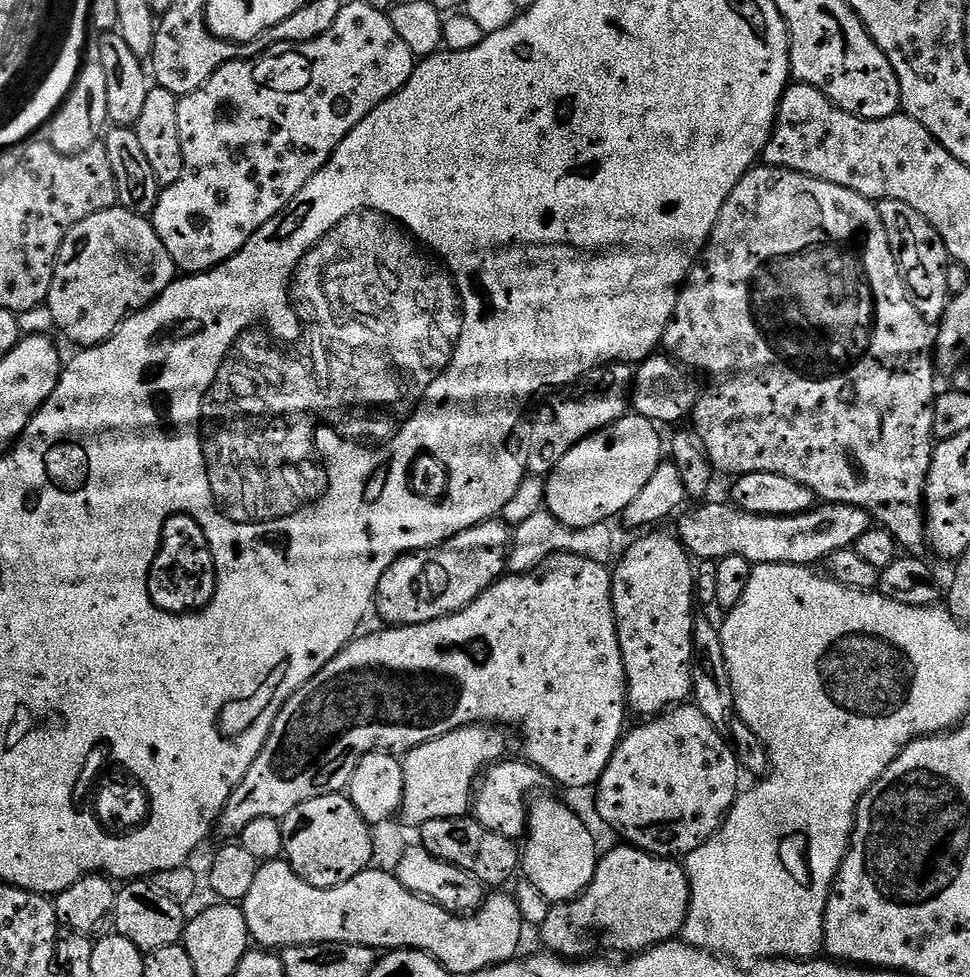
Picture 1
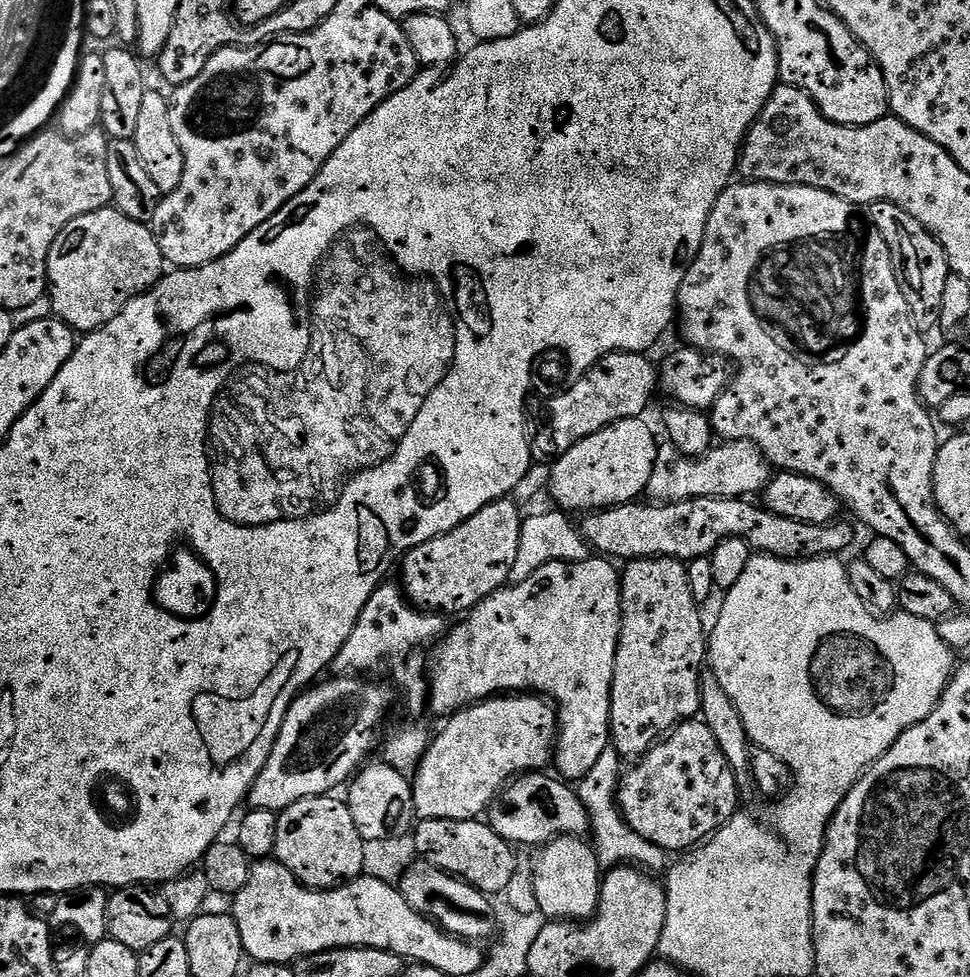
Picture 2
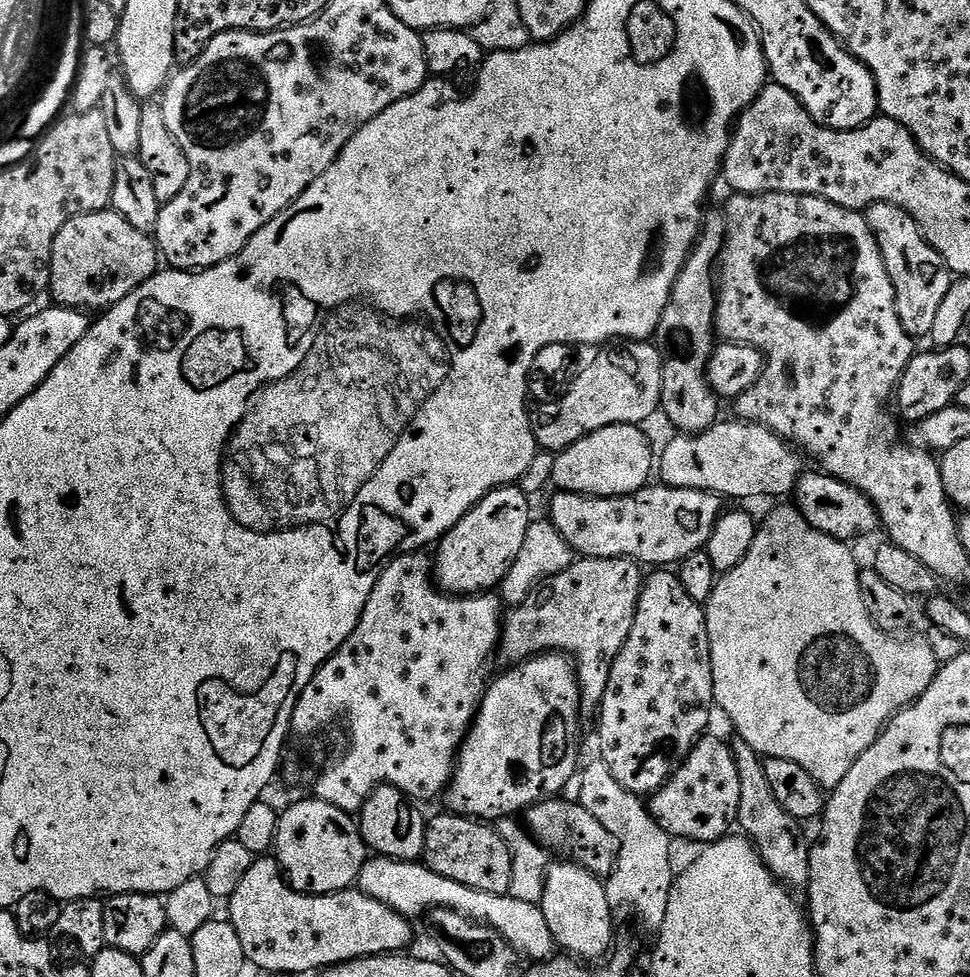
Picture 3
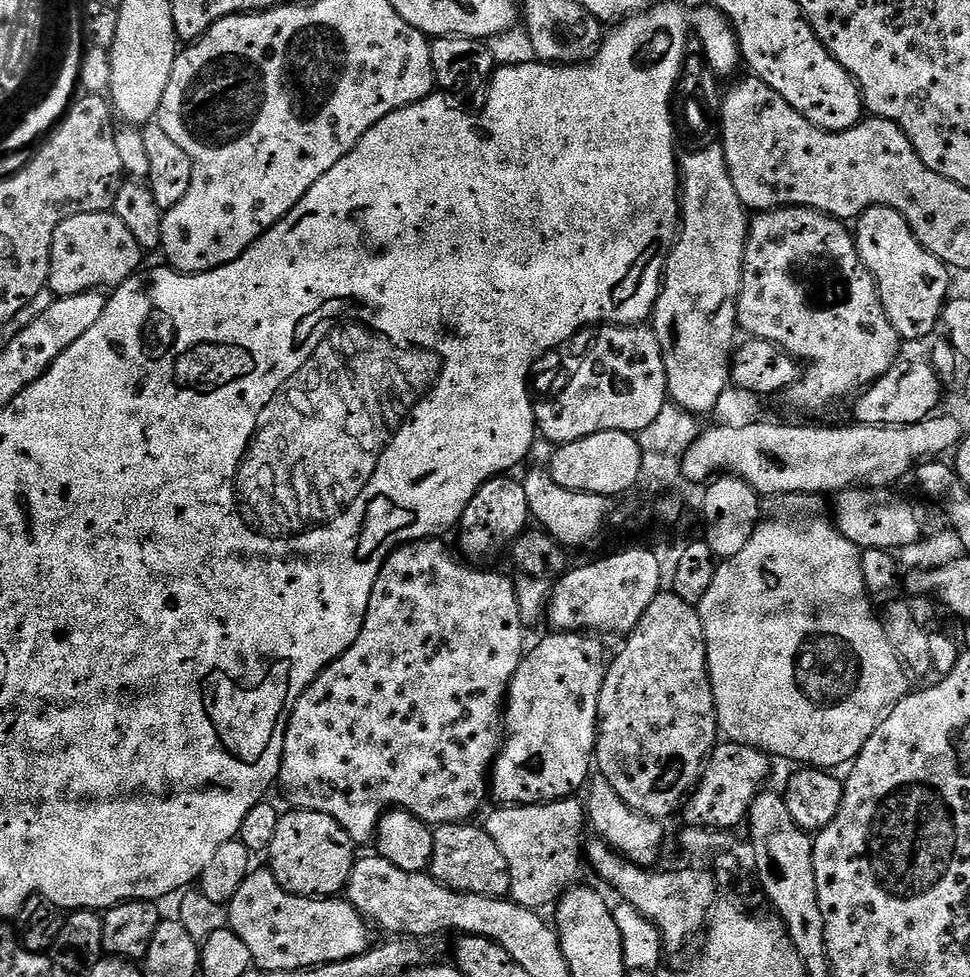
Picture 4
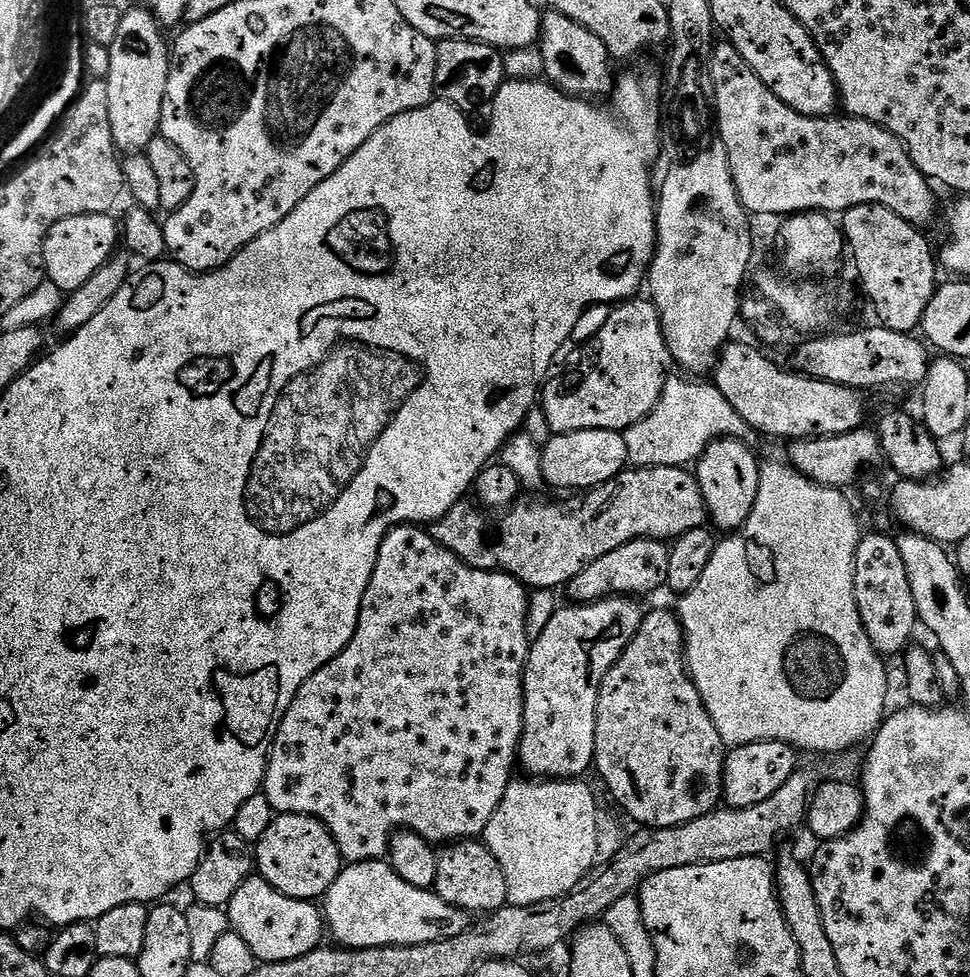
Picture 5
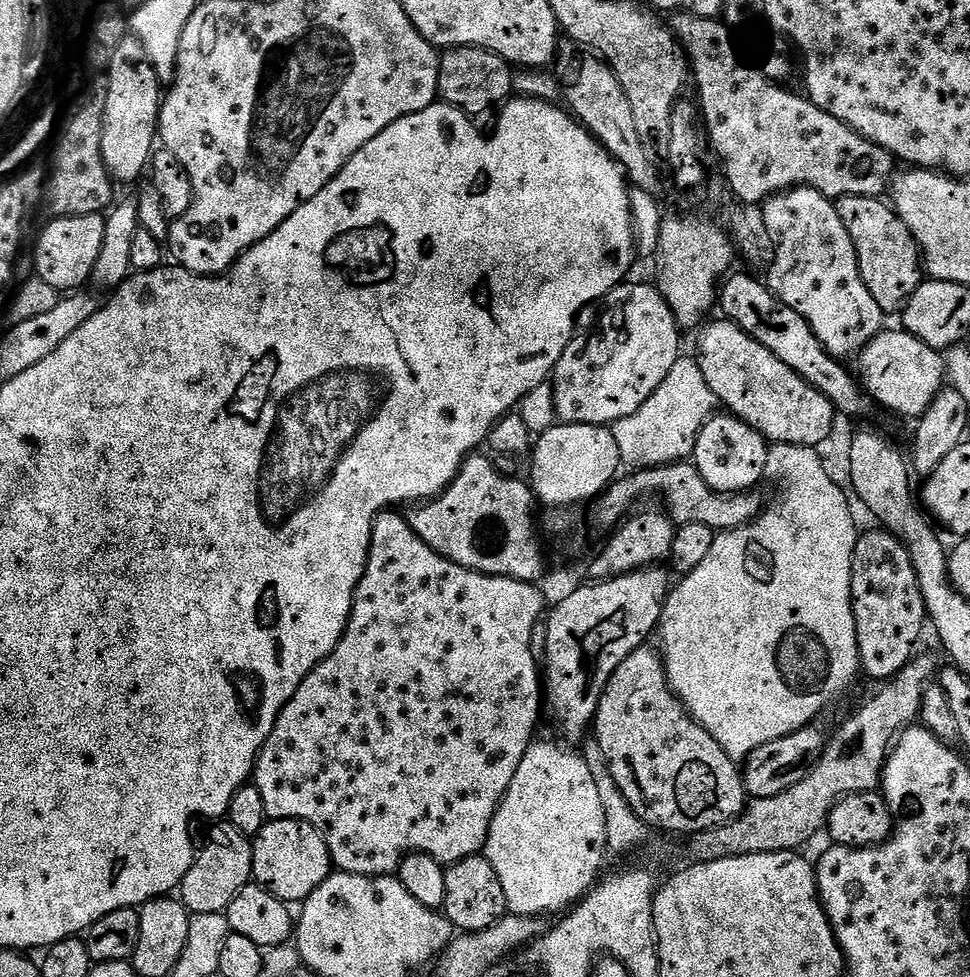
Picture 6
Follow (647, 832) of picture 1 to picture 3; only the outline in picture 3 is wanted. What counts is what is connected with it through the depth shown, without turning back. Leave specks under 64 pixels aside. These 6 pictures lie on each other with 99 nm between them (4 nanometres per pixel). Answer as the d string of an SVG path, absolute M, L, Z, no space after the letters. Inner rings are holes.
M712 735L701 736L691 754L680 763L672 777L650 797L652 817L658 822L658 826L662 826L662 830L666 830L673 838L681 836L684 840L697 840L697 845L700 846L707 846L729 835L731 828L728 827L737 823L738 798L742 798L742 785L738 783L738 766L736 759L732 757L732 749Z

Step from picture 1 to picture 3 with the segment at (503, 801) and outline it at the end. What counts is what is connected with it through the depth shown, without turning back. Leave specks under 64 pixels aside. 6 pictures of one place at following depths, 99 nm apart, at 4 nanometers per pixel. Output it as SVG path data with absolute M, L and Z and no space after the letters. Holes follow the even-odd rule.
M553 798L539 800L538 803L527 809L527 831L533 840L539 842L545 849L556 852L568 852L567 859L573 864L581 864L587 872L595 876L607 878L616 869L616 855L618 854L618 842L590 810L586 810L575 799Z

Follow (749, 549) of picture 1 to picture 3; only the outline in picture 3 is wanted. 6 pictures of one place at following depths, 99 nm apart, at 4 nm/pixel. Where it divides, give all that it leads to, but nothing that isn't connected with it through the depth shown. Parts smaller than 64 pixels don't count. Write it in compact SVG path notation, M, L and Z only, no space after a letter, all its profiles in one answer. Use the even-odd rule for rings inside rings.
M663 482L649 483L625 496L583 496L577 492L559 490L553 493L546 519L558 530L577 557L589 560L622 558L635 560L641 566L676 566L690 554L705 551L710 542L710 534L726 508L725 501L714 492L670 488Z

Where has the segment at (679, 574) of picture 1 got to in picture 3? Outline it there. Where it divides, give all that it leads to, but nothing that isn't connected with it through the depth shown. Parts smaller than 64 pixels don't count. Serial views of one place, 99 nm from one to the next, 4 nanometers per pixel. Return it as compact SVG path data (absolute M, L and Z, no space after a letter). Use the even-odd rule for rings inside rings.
M675 571L653 572L656 573L645 579L640 590L634 626L618 658L614 658L610 682L606 682L606 694L595 721L596 740L600 743L599 759L610 766L610 774L614 774L626 790L641 798L651 797L659 790L691 754L700 737L709 731L708 723L712 720L716 698L704 608L686 594Z

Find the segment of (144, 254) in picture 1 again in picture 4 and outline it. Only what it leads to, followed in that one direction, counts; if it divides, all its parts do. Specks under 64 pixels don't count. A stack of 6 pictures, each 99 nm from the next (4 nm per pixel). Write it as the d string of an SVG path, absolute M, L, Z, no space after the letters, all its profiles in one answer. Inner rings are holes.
M80 212L77 216L66 218L58 230L54 230L48 287L56 298L114 290L141 271L140 256L142 250L138 242L134 242L134 234L130 234L130 229L115 212Z

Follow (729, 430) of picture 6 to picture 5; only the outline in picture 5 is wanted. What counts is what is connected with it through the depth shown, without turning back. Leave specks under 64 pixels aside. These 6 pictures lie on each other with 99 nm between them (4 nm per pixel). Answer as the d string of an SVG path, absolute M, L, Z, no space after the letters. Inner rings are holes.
M735 438L715 440L694 465L694 475L708 507L708 519L724 534L737 532L744 525L750 510L754 510L754 498L758 498L762 464L748 446Z

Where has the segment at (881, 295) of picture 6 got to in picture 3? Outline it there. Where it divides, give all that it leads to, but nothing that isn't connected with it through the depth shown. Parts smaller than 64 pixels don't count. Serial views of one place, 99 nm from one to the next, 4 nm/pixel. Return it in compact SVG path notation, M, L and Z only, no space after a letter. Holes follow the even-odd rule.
M872 204L866 209L866 215L870 230L886 262L890 282L894 282L898 318L902 318L906 334L913 338L928 338L942 300L953 284L954 273L949 270L947 262L938 254L938 250L930 246L918 222L914 222L914 218L906 214L906 210L893 204Z

